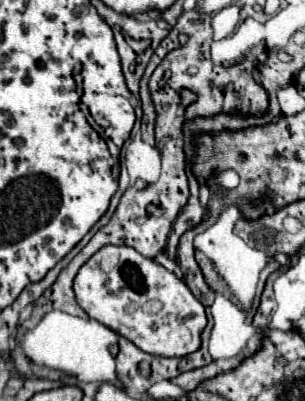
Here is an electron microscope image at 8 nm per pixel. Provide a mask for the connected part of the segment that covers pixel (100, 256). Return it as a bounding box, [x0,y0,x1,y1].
[75,245,207,357]

